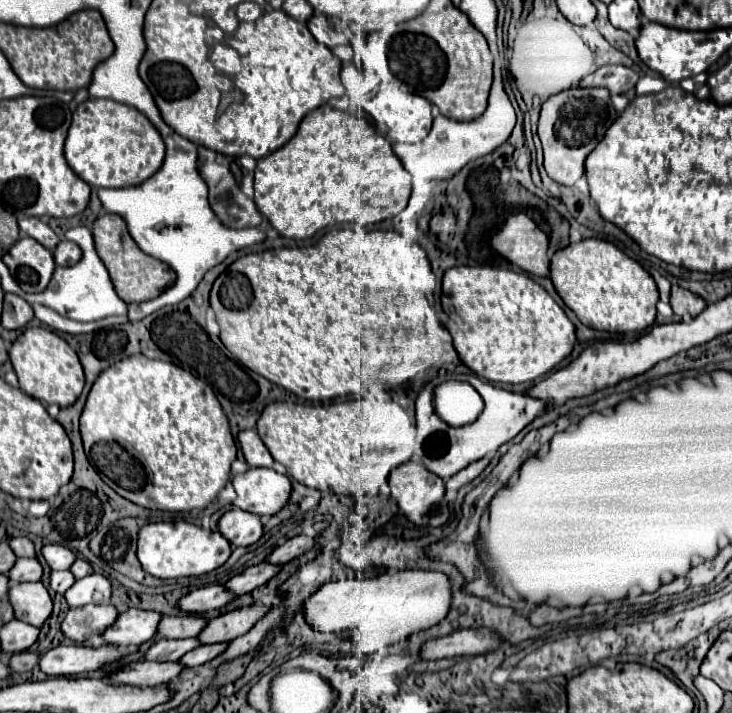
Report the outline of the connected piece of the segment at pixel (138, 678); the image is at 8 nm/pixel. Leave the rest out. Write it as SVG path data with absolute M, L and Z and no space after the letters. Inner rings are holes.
M130 661L124 663L124 669L108 677L114 685L130 687L158 687L166 685L180 675L184 667L180 663L154 663L154 661Z

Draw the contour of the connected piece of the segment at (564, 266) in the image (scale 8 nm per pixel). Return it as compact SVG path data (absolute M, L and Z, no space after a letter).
M584 239L556 251L550 259L550 279L566 307L592 329L628 333L648 329L656 321L658 289L654 279L604 239Z

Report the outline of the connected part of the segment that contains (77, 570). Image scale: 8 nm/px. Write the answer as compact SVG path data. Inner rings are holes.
M78 557L78 559L72 563L70 573L72 573L76 579L80 579L80 577L84 577L84 575L92 573L92 567L90 567L90 563L88 563L86 559L80 559L80 557Z

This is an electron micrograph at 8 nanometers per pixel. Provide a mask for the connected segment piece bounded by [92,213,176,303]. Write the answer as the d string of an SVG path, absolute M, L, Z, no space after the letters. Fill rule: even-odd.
M112 213L100 215L92 225L92 237L94 237L96 253L102 259L102 263L106 265L118 297L122 297L126 303L148 301L152 297L158 297L170 285L174 285L174 281L176 281L174 269L170 265L142 253L134 245L132 237L128 237L128 229L120 215L112 215Z

